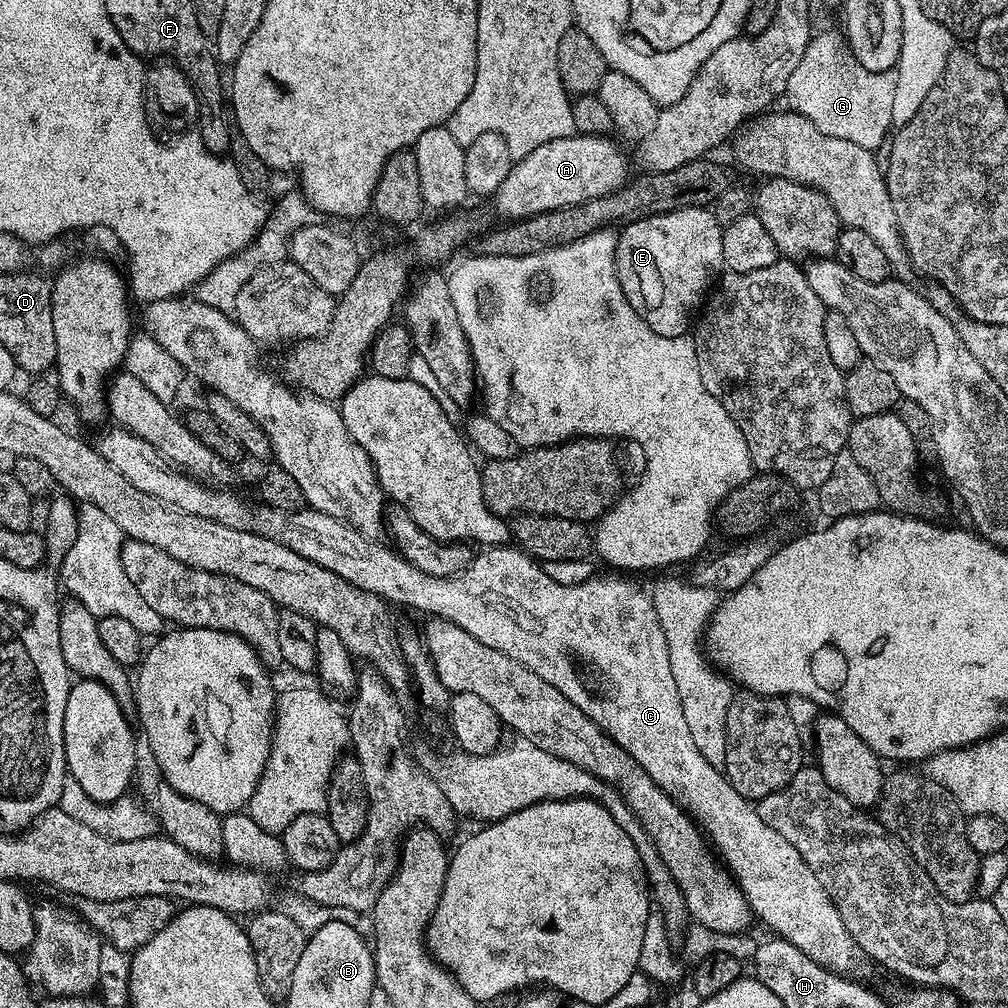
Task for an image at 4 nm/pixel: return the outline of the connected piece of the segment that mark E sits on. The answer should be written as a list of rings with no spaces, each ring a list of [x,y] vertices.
[[[704,206],[623,225],[616,241],[616,273],[632,309],[654,329],[687,329],[688,312],[701,307],[714,277],[724,268],[723,237],[724,228],[716,221],[715,211]]]

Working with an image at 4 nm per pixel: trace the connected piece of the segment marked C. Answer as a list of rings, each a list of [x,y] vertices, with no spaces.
[[[116,426],[113,429],[113,432],[106,433],[100,441],[95,441],[94,447],[102,458],[106,458],[106,462],[110,462],[114,466],[114,470],[118,470],[118,474],[122,474],[122,478],[126,478],[126,482],[130,482],[130,486],[138,486],[138,490],[142,490],[142,494],[150,494],[150,498],[158,498],[158,502],[169,504],[169,506],[176,508],[180,512],[194,514],[198,518],[210,518],[222,526],[230,526],[234,530],[257,532],[259,536],[277,540],[279,544],[294,550],[312,564],[317,564],[320,568],[330,570],[335,576],[340,576],[346,582],[350,582],[355,588],[374,594],[389,605],[401,604],[404,608],[413,608],[416,612],[425,612],[425,617],[445,620],[454,626],[462,626],[462,630],[466,630],[466,634],[470,634],[470,638],[478,638],[478,642],[482,642],[482,646],[494,646],[494,650],[502,650],[502,654],[514,658],[514,662],[522,662],[522,666],[534,670],[534,674],[538,674],[538,678],[543,678],[544,681],[550,682],[550,686],[554,686],[554,690],[564,694],[578,710],[582,710],[582,714],[586,714],[586,718],[594,721],[614,743],[622,746],[622,750],[626,750],[626,754],[630,754],[630,758],[634,758],[634,762],[638,762],[638,766],[642,766],[642,770],[646,770],[646,774],[650,774],[653,782],[665,794],[673,797],[676,803],[701,825],[707,837],[709,834],[712,838],[713,841],[711,840],[711,843],[714,846],[714,843],[716,843],[717,848],[721,852],[719,852],[719,855],[721,857],[724,855],[728,859],[728,865],[726,864],[727,871],[731,873],[741,890],[744,891],[744,897],[746,897],[748,904],[752,907],[753,915],[759,920],[759,923],[761,920],[772,931],[769,933],[775,934],[779,939],[790,942],[794,946],[798,946],[798,950],[802,950],[802,954],[806,954],[818,966],[822,966],[828,972],[835,972],[836,975],[845,978],[859,977],[857,975],[863,970],[864,964],[866,965],[864,952],[858,946],[858,942],[854,942],[850,930],[846,930],[846,922],[842,922],[842,914],[838,914],[830,894],[826,894],[826,890],[822,890],[822,882],[818,882],[818,877],[814,875],[814,870],[810,870],[810,866],[806,866],[806,858],[802,858],[802,854],[798,854],[798,850],[794,850],[794,846],[790,846],[790,842],[786,842],[786,838],[782,838],[782,834],[778,834],[778,830],[774,830],[774,826],[766,826],[766,822],[762,822],[762,818],[758,814],[755,803],[746,799],[742,794],[738,794],[738,790],[734,790],[734,786],[728,781],[728,777],[724,775],[723,771],[715,768],[710,762],[706,762],[706,758],[702,758],[702,750],[698,750],[698,746],[694,746],[694,737],[690,735],[690,726],[686,723],[686,714],[682,714],[682,698],[678,698],[678,686],[674,686],[674,670],[670,670],[670,650],[666,646],[666,634],[662,634],[662,622],[658,622],[658,614],[652,605],[651,595],[647,591],[643,592],[638,585],[631,584],[628,581],[631,579],[625,578],[620,574],[608,574],[612,576],[592,576],[589,580],[582,581],[581,584],[563,584],[562,581],[555,580],[550,573],[543,572],[540,569],[543,567],[533,557],[516,546],[485,547],[483,550],[477,551],[480,553],[477,556],[475,553],[469,559],[468,565],[462,570],[458,570],[449,576],[431,576],[415,568],[412,563],[404,559],[396,551],[395,547],[388,545],[387,548],[384,542],[377,542],[368,536],[364,536],[357,528],[351,528],[349,524],[334,518],[330,514],[322,514],[318,510],[307,506],[299,508],[297,512],[279,512],[278,509],[267,506],[255,508],[252,504],[246,504],[242,497],[228,492],[232,490],[223,490],[218,486],[209,486],[207,483],[197,480],[195,476],[189,476],[187,472],[177,470],[161,456],[158,450],[154,450],[154,446],[150,446],[150,442],[138,438],[135,434],[128,431],[127,428]]]

